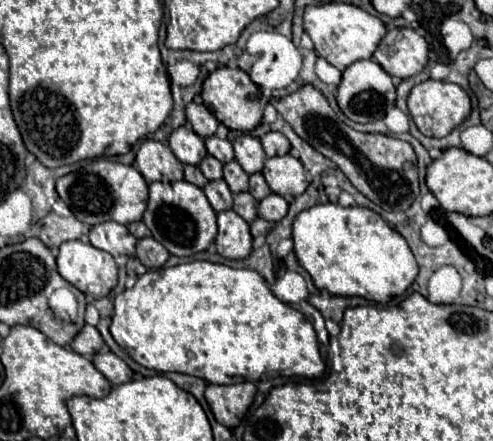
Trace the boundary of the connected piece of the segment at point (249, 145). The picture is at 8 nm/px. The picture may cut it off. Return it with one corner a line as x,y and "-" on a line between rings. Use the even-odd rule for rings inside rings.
239,134
233,140
233,148
235,148
235,160
241,164
241,168
247,174
255,174
263,170
267,156
263,152
259,138
253,138
249,134

